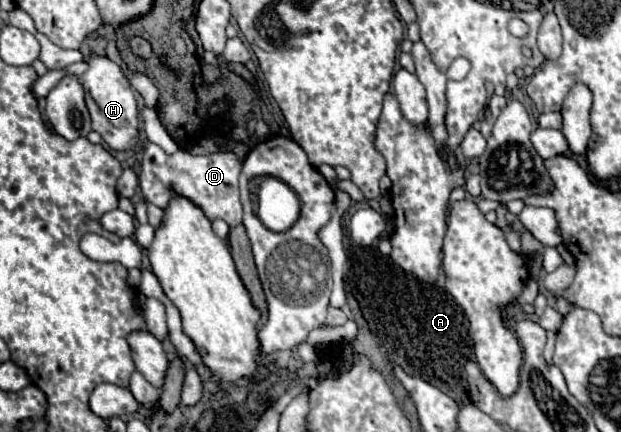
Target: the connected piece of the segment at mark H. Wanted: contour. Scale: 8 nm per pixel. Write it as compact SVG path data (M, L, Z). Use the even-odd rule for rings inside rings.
M91 55L87 59L87 65L89 69L79 77L79 81L85 89L85 103L91 113L93 131L97 131L103 141L115 151L133 149L139 137L139 107L133 87L129 85L123 69L105 55Z

